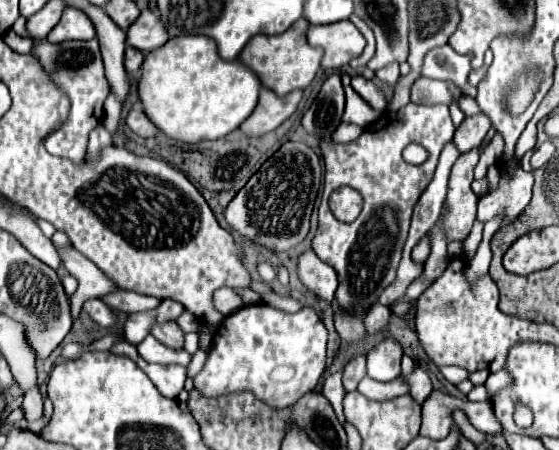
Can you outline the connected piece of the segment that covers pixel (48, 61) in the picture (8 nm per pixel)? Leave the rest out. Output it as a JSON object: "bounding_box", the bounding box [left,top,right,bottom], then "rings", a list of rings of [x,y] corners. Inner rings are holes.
{"bounding_box":[31,39,109,163],"rings":[[[97,39],[91,41],[65,41],[59,45],[53,43],[39,43],[31,51],[43,65],[43,69],[49,73],[49,77],[67,93],[71,99],[71,113],[65,125],[57,131],[53,131],[45,139],[45,149],[51,155],[67,157],[75,163],[83,163],[85,151],[87,151],[87,137],[89,131],[95,129],[103,119],[103,101],[109,95],[109,83],[105,79],[103,71],[103,59],[99,53]]]}

